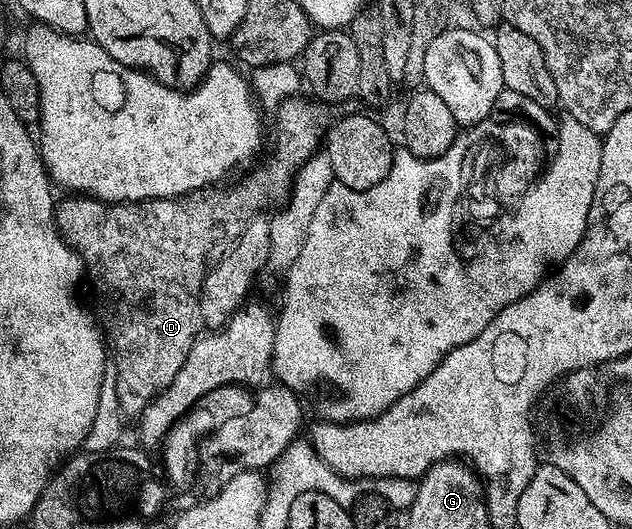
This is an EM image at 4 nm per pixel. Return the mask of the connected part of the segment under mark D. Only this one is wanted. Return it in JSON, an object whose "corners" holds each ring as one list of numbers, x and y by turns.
{"corners":[[309,99,301,100,277,109,278,141,274,144,274,153,262,165,259,163,250,170,255,172,248,173,231,188,211,186,186,196,175,196,172,200,131,200,124,204,103,204,89,196,70,194,67,200,59,199,55,203,54,222,67,244,78,252,85,275,88,280,90,276,94,296,98,299,96,316,112,357,113,371,114,368,118,371,114,376,114,392,122,403,122,412,131,412,134,418,141,417,150,401,163,392,176,374,180,374,188,350,192,350,204,328,200,298,206,275,237,244,248,222,265,213,266,207,274,210,290,199,294,175,319,151,324,136,323,109]]}

